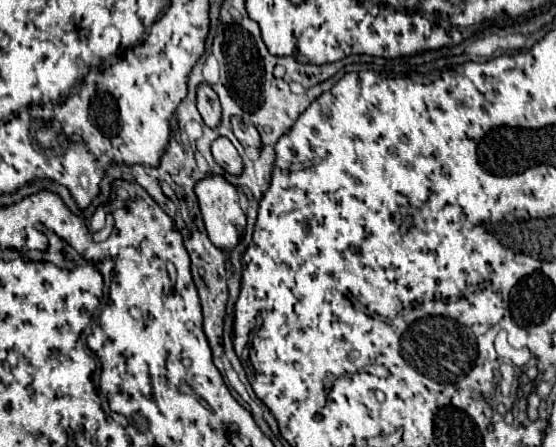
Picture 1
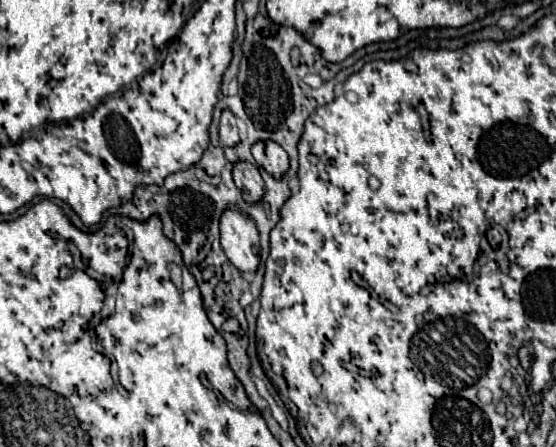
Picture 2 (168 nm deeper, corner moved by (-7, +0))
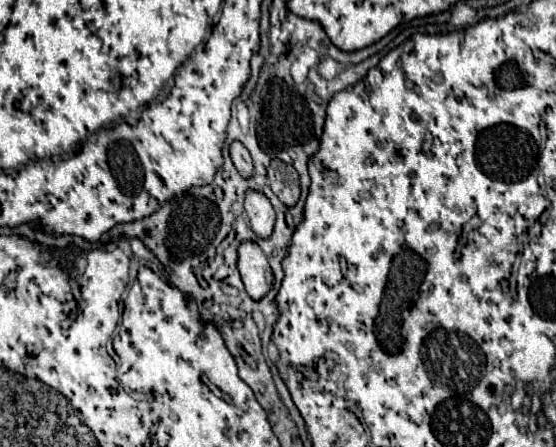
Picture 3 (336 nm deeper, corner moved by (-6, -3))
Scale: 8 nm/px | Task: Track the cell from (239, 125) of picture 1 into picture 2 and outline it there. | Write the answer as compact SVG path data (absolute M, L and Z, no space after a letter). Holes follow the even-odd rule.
M272 140L256 142L252 146L252 154L254 154L254 160L274 178L282 178L290 168L288 154Z

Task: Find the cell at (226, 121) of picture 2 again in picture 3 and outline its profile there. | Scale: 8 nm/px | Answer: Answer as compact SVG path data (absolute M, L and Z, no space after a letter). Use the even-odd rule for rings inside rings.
M233 141L229 145L229 153L231 153L231 159L237 167L237 171L243 175L243 177L251 177L253 175L253 161L251 161L251 155L249 151L245 149L245 145L241 141Z

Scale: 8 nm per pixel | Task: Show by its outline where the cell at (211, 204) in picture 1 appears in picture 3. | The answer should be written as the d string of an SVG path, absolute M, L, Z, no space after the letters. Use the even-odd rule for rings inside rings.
M255 241L239 245L237 267L251 299L261 299L273 285L273 273L265 253Z

